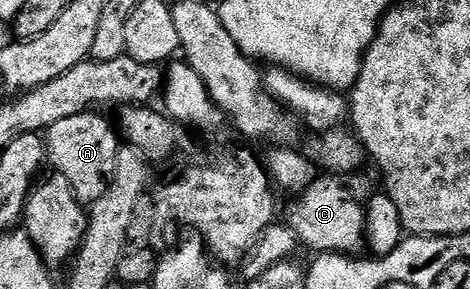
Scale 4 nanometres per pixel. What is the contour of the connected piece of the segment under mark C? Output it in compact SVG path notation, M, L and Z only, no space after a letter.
M319 174L303 192L291 199L284 223L294 232L299 245L311 248L311 253L341 252L344 256L354 256L366 243L366 209L363 201L358 201L334 174Z

